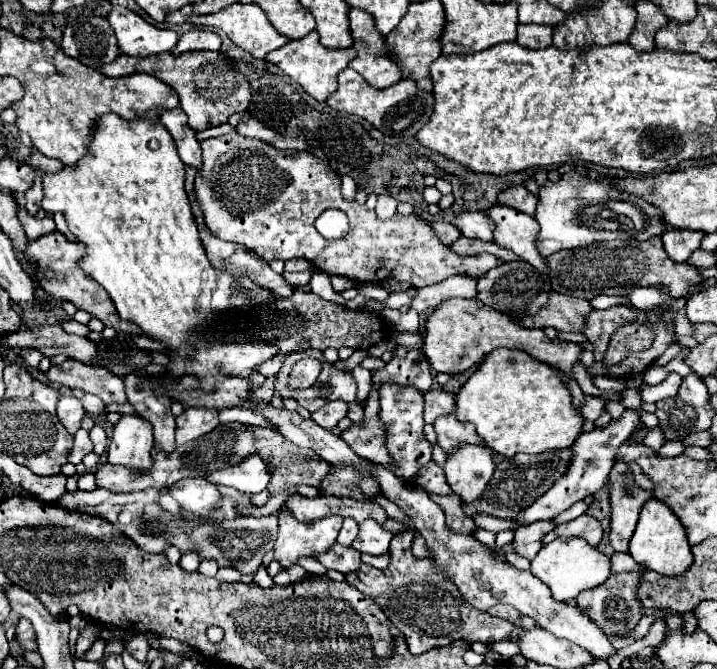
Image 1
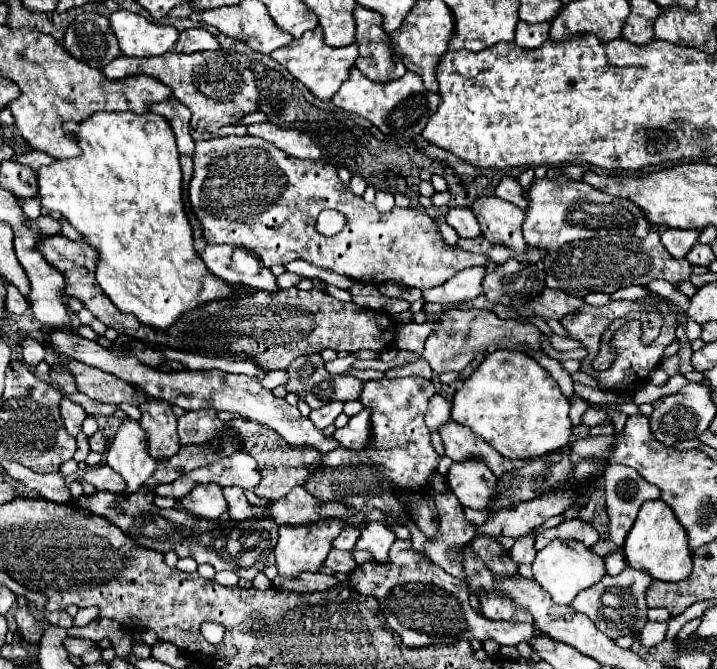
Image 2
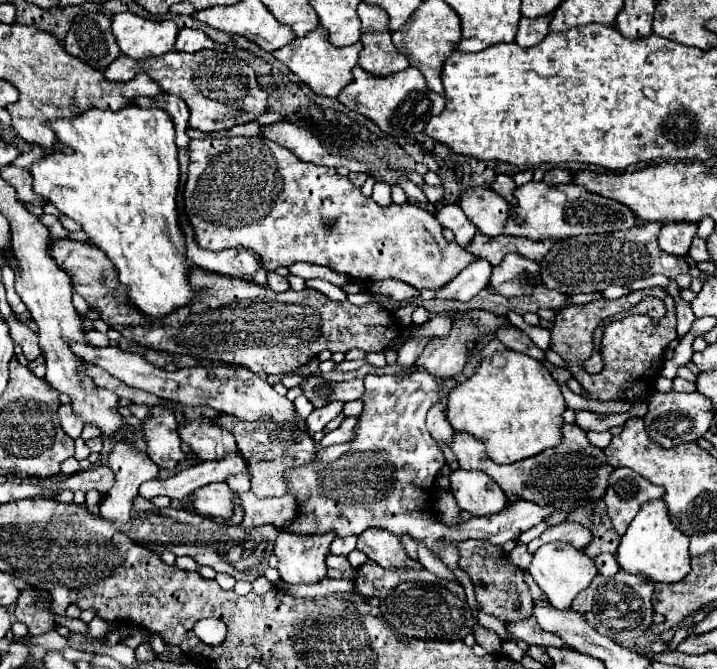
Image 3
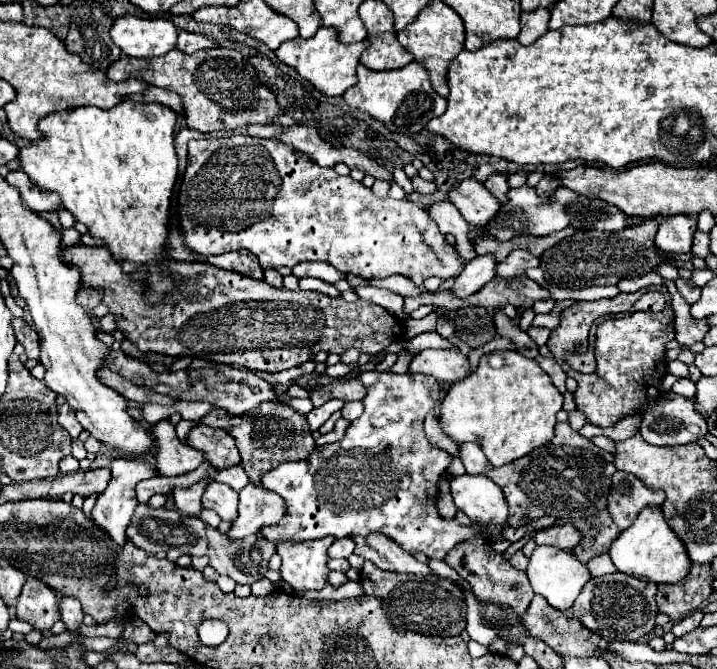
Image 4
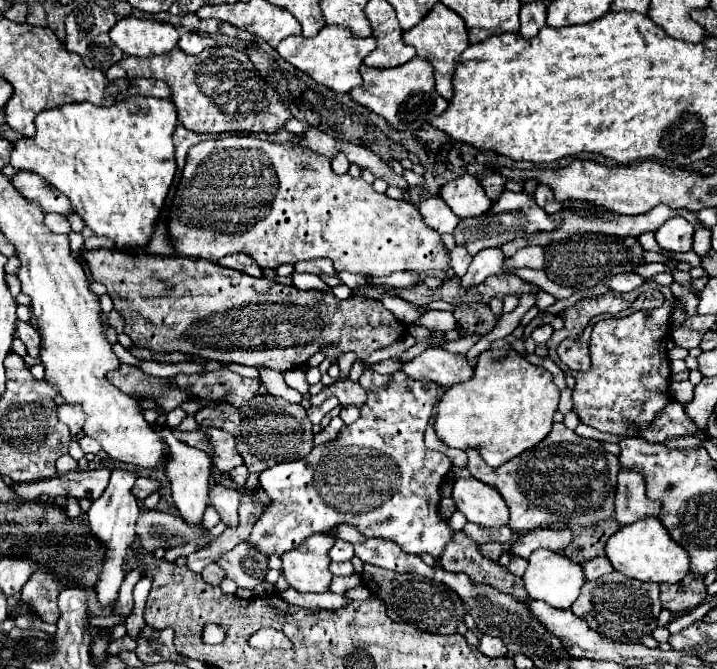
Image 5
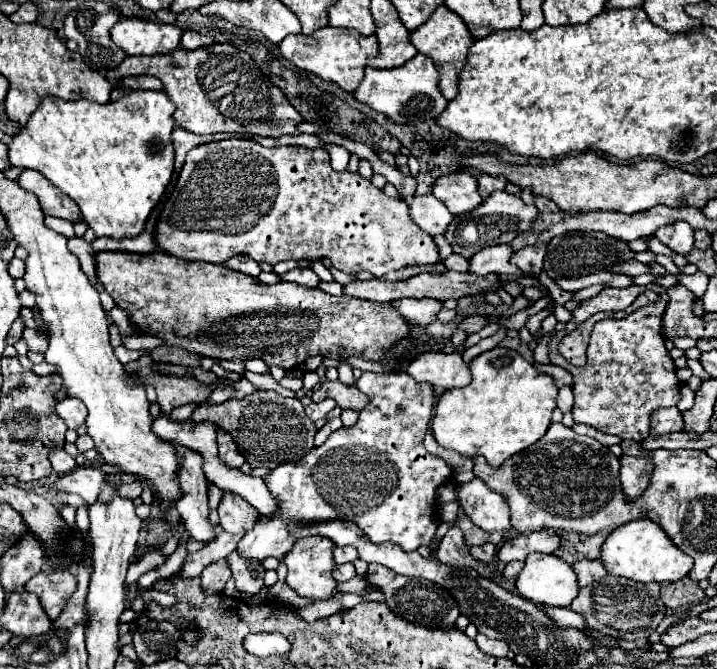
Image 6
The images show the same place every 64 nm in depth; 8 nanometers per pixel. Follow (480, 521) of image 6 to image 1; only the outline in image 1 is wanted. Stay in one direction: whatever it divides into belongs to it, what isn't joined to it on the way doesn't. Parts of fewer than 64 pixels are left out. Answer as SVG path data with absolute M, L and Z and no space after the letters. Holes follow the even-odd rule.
M458 444L444 464L446 480L464 502L476 502L494 474L494 456L480 444Z

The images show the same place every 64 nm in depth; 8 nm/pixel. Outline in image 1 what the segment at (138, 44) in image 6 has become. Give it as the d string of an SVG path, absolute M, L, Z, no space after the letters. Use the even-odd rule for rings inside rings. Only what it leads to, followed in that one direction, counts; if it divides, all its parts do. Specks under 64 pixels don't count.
M114 6L108 14L108 22L118 38L118 46L126 56L152 56L160 52L170 52L178 34L170 28L156 28L148 24L138 14L124 6Z

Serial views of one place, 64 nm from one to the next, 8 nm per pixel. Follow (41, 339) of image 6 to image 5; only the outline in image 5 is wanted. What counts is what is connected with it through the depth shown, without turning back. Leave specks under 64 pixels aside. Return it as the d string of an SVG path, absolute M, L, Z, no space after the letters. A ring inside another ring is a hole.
M16 320L16 336L26 344L28 354L32 358L38 358L38 354L40 354L40 334L36 332L36 328L28 322Z

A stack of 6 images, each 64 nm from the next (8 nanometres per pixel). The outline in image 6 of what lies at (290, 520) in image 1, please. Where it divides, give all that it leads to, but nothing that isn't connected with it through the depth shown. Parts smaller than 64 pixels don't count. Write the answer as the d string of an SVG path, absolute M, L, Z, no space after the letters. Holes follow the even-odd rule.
M308 536L308 538L300 538L296 540L294 548L284 556L284 562L288 566L288 576L286 576L286 584L296 590L298 596L310 598L314 602L318 600L328 600L334 592L336 580L332 578L330 570L336 566L332 560L332 540L324 538L324 536Z

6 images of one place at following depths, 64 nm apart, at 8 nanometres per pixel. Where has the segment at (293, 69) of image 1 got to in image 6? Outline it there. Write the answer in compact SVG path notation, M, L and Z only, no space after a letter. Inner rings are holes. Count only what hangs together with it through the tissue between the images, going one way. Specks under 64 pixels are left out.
M326 26L316 30L312 36L304 36L304 34L290 34L286 36L284 42L278 44L282 56L286 60L290 60L292 64L296 64L298 68L338 84L344 92L354 92L358 88L358 84L362 82L364 76L364 68L366 68L366 60L378 54L378 40L376 36L360 36L358 32L352 32L350 28L334 28L334 26Z

